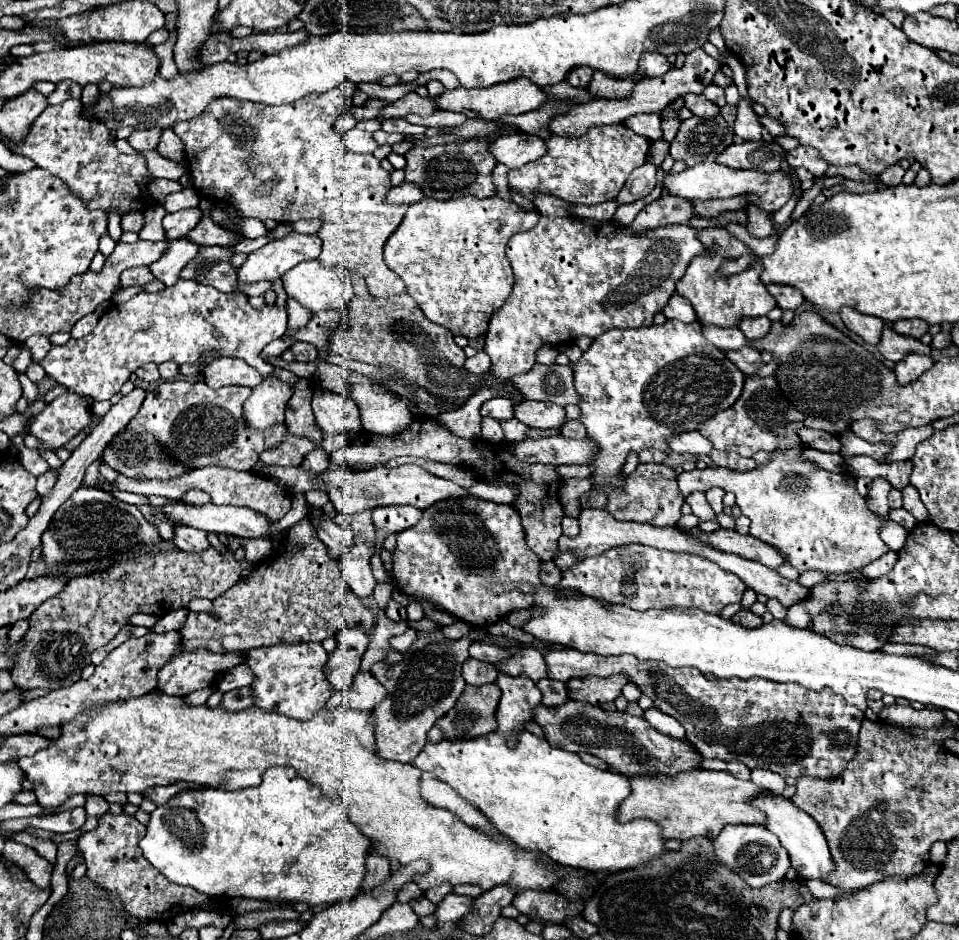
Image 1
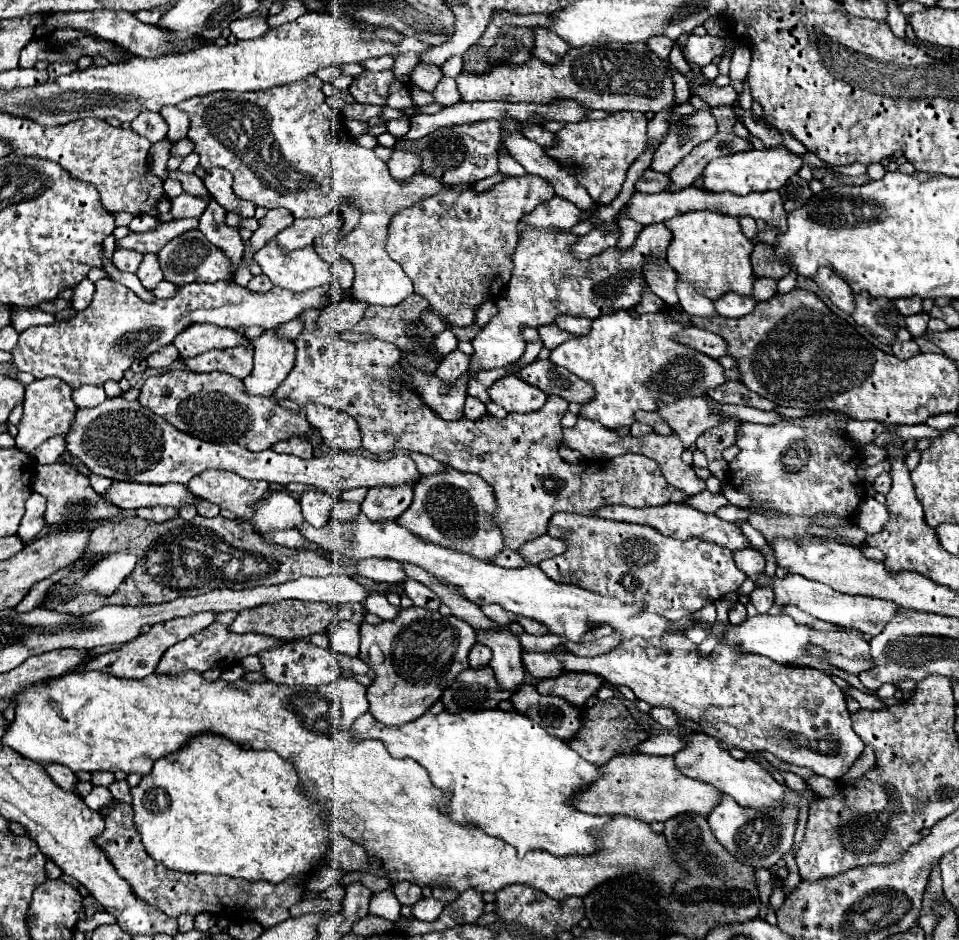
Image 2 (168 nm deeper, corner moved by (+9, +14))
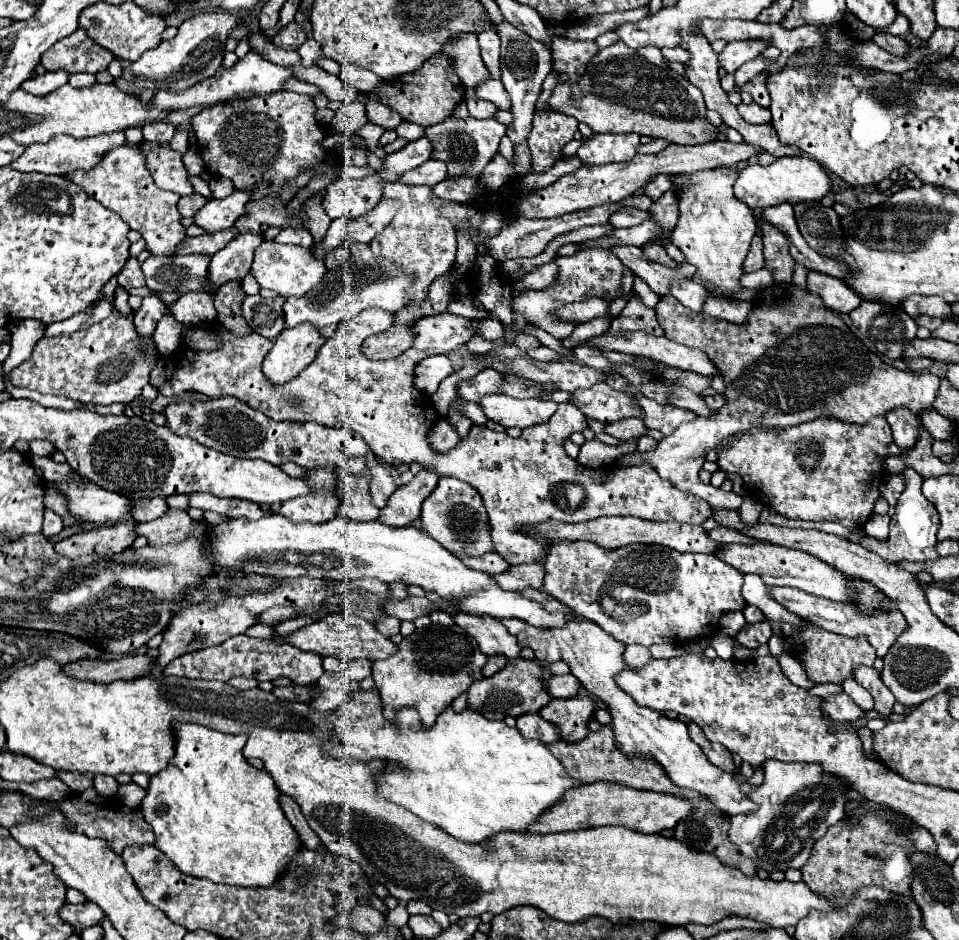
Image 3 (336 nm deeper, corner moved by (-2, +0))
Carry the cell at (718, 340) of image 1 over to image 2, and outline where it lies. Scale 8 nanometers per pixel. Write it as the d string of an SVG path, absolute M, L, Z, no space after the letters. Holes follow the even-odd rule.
M680 278L676 280L676 294L680 298L680 306L690 316L712 316L716 312L714 304L708 302L708 298L704 298L702 294L696 294L696 290L692 290L688 282L680 282Z

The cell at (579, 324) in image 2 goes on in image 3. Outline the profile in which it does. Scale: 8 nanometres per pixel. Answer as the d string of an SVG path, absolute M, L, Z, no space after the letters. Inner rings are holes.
M585 248L573 256L557 258L557 266L559 266L559 274L549 288L537 290L537 292L531 290L531 292L525 292L523 296L515 296L511 306L513 306L513 310L519 310L521 314L525 314L527 320L531 320L531 324L535 324L537 328L543 328L557 340L565 340L575 330L575 324L565 322L565 320L551 320L551 312L555 308L559 308L559 304L563 304L563 302L585 300L587 296L603 296L605 300L617 298L621 294L623 264L611 250Z

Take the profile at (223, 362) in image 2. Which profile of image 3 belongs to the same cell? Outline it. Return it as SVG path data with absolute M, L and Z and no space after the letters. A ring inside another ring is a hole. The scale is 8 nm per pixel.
M367 308L359 316L345 320L337 326L337 332L333 338L329 338L321 350L317 352L315 360L299 374L295 380L289 380L283 386L273 386L261 372L261 364L265 354L271 350L271 340L263 338L261 334L251 336L227 336L221 326L217 330L221 332L223 346L215 352L193 352L187 348L179 348L173 356L177 362L175 376L165 382L159 392L165 396L179 396L185 390L203 392L209 398L213 396L239 396L239 400L245 400L251 408L261 410L263 414L271 416L273 420L281 422L317 422L323 426L335 426L335 428L351 428L363 436L367 446L375 452L379 460L391 466L401 464L421 464L423 468L435 472L437 476L451 476L457 480L463 480L471 484L485 502L489 522L491 522L491 540L495 544L495 550L511 564L527 564L527 562L541 562L549 556L551 542L545 538L533 536L527 532L527 526L539 526L547 520L559 520L559 522L585 522L599 516L637 516L643 520L653 522L665 522L665 520L677 520L687 524L703 524L711 514L711 506L705 500L699 500L695 496L687 496L679 490L675 490L673 484L667 484L667 480L659 478L659 474L653 468L647 468L645 464L629 466L629 468L617 468L617 466L603 466L603 470L583 468L577 460L571 460L565 452L565 440L573 432L581 432L587 428L587 420L583 420L583 414L573 404L559 404L557 412L543 424L531 426L523 430L521 438L511 438L505 432L491 430L487 426L473 426L469 434L449 452L435 452L427 440L429 428L437 420L437 412L431 404L431 398L423 392L419 392L413 386L413 368L423 358L433 354L449 354L451 350L467 344L475 336L473 320L463 318L451 312L443 312L437 316L429 316L423 320L417 320L415 324L415 344L411 350L403 352L401 356L393 360L369 360L361 354L361 342L369 335L388 330L393 322L393 312L379 310L379 308Z

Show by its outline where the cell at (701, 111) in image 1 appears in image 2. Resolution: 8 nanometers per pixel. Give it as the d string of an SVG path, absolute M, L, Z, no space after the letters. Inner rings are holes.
M708 84L708 86L696 88L696 94L702 100L706 100L710 106L732 106L738 100L738 92L732 86L718 88L714 84Z

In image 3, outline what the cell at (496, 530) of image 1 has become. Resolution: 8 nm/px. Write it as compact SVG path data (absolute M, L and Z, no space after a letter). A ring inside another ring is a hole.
M439 478L435 492L431 492L431 496L423 502L421 530L459 556L483 556L487 552L495 552L483 498L473 486L455 478Z

